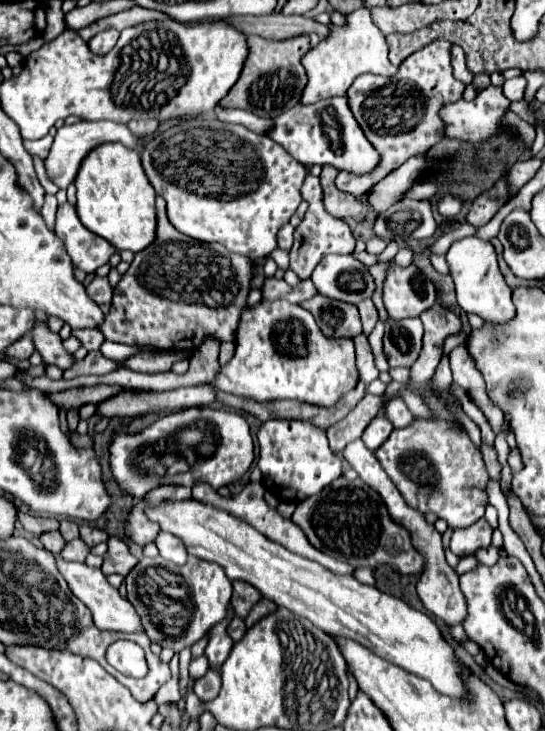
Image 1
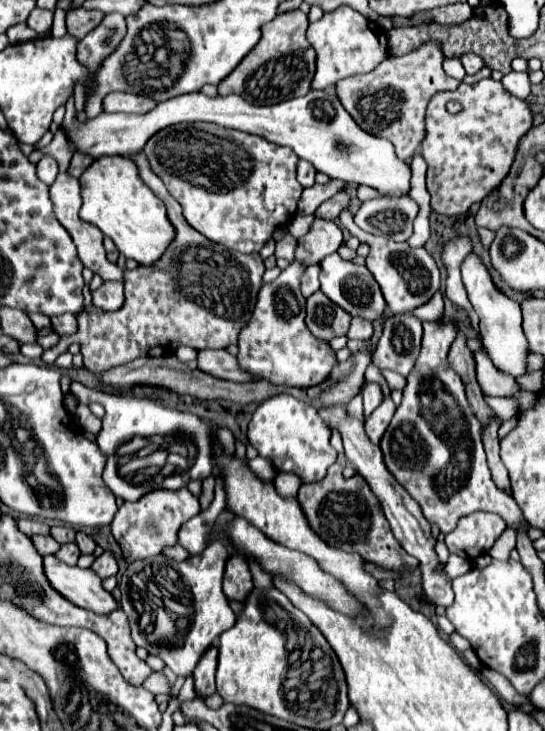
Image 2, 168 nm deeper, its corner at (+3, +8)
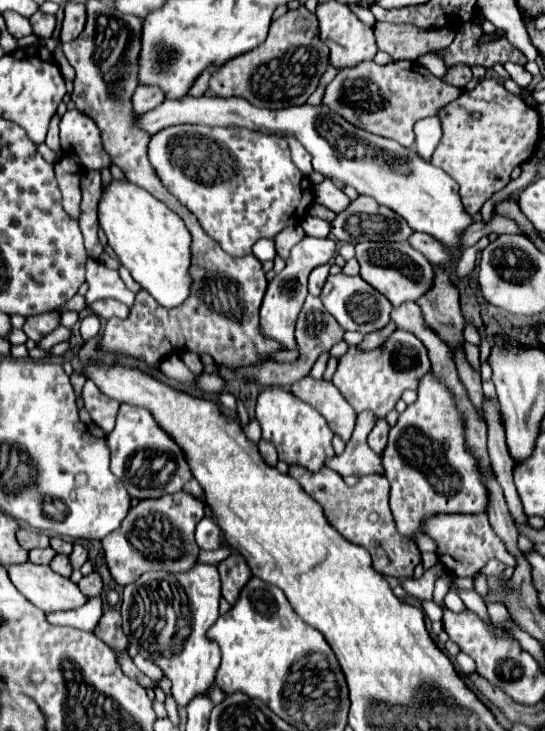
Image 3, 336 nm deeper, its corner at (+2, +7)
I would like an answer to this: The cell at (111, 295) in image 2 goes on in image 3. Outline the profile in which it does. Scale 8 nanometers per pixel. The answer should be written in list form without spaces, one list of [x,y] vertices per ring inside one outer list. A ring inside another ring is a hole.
[[[100,299],[100,301],[94,301],[94,303],[90,305],[90,309],[92,309],[98,317],[102,317],[102,319],[112,319],[112,317],[126,319],[128,313],[130,313],[130,309],[128,309],[124,303],[116,301],[116,299]]]

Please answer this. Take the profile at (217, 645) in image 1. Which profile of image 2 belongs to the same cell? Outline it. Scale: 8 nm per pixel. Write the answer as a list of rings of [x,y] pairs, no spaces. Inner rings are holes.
[[[211,646],[199,660],[193,676],[195,676],[195,692],[203,696],[215,694],[215,668],[217,668],[217,654],[219,646]]]

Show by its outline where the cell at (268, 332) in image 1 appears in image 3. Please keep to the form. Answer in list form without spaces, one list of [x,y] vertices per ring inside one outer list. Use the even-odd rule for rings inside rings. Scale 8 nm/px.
[[[304,237],[298,245],[294,245],[294,249],[290,251],[290,257],[286,259],[286,267],[282,273],[278,273],[270,283],[268,283],[268,291],[264,295],[262,301],[262,309],[260,309],[260,327],[262,333],[280,341],[286,349],[294,349],[296,341],[294,341],[294,325],[296,325],[296,317],[306,301],[308,295],[308,275],[312,269],[316,269],[318,265],[330,263],[330,259],[336,253],[336,243],[332,239],[318,239],[318,237]]]

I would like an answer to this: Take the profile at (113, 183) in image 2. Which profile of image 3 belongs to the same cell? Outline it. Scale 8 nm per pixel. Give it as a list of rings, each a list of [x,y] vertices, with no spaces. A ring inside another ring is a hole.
[[[112,181],[110,187],[102,191],[98,219],[108,237],[108,245],[142,289],[146,289],[160,305],[168,309],[178,307],[188,299],[192,287],[192,237],[184,221],[172,209],[134,183]]]

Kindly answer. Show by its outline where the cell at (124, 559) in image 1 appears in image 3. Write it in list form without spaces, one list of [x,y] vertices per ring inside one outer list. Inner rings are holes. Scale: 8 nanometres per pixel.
[[[92,571],[90,575],[82,577],[82,579],[80,579],[80,583],[78,583],[78,587],[82,589],[84,597],[88,597],[88,599],[92,599],[92,597],[100,595],[100,593],[102,593],[102,579],[100,579],[98,571]]]

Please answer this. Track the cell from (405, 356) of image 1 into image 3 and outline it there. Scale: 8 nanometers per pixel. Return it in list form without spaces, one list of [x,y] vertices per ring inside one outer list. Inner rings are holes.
[[[396,329],[396,333],[392,333],[392,337],[388,337],[388,341],[376,349],[364,351],[358,347],[350,347],[338,359],[338,369],[332,383],[338,387],[344,399],[350,401],[356,413],[372,411],[376,419],[384,419],[394,409],[402,393],[406,389],[416,389],[420,377],[424,377],[424,373],[428,371],[430,359],[422,341],[404,329]]]

